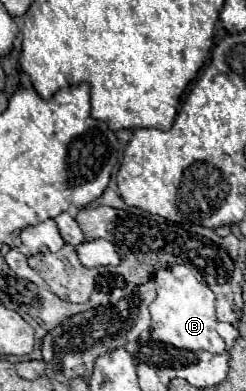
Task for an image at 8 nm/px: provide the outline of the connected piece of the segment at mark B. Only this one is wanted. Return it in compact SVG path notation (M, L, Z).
M183 263L161 269L155 273L153 283L157 297L151 303L151 337L163 343L169 343L179 349L189 351L209 351L223 353L225 341L217 333L217 317L215 317L215 295L209 289L201 272L191 263Z

